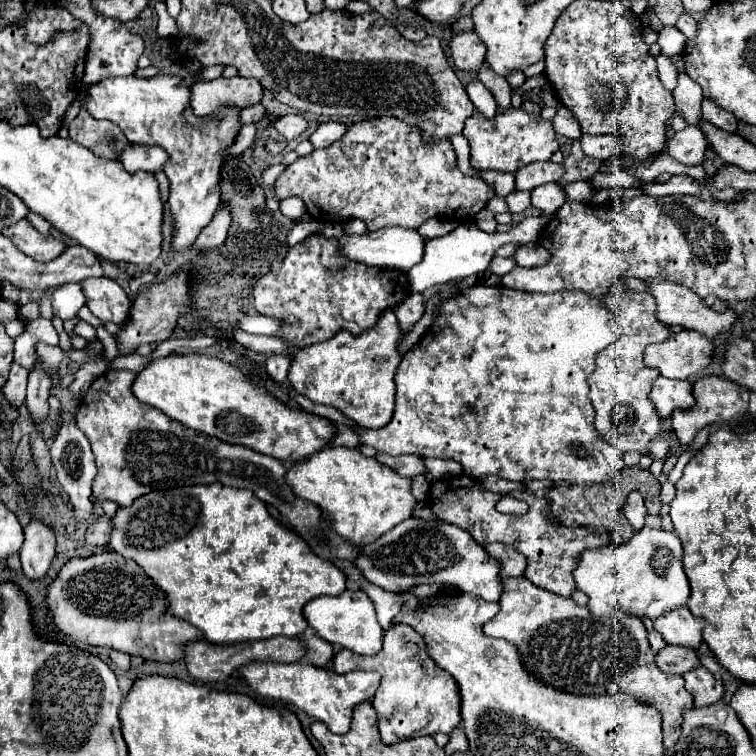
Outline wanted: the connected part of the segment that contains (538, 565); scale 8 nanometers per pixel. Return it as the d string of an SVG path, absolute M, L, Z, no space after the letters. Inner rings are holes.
M462 476L462 482L454 482L454 478L442 478L432 486L430 502L436 518L448 524L456 524L464 530L468 530L474 540L480 546L500 542L504 546L512 546L518 552L522 552L528 560L526 578L536 584L538 588L544 588L548 592L556 592L560 596L572 596L576 590L572 570L576 566L576 556L584 548L596 548L606 546L610 542L610 532L604 528L594 526L580 526L580 528L564 528L558 524L556 518L550 514L550 506L546 498L540 498L532 492L512 492L514 498L524 500L528 504L528 512L522 516L516 514L502 514L496 510L496 504L500 500L500 494L488 492L478 480L470 476Z

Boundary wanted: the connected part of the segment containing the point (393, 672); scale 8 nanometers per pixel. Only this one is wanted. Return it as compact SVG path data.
M392 624L384 632L384 646L376 656L348 654L348 650L334 652L330 666L334 672L374 670L380 672L382 682L370 704L378 714L378 734L382 744L396 744L414 736L434 736L438 732L450 734L462 724L462 696L456 680L440 670L426 650L424 640L406 624Z

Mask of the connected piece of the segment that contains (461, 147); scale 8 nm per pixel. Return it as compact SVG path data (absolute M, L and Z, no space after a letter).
M458 134L456 138L450 140L452 146L454 146L454 152L456 152L456 158L458 158L458 168L462 170L462 174L466 176L480 176L482 170L476 170L472 164L470 164L470 148L468 148L468 142L462 134Z

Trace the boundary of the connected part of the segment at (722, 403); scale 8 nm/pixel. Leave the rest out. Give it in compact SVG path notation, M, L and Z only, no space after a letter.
M704 376L700 380L694 382L692 386L692 394L696 404L688 410L676 410L672 414L672 430L678 436L682 446L692 444L694 436L708 424L712 422L730 422L732 418L738 418L742 414L748 412L748 396L750 392L740 388L738 384L734 384L732 380L724 378L724 376Z

